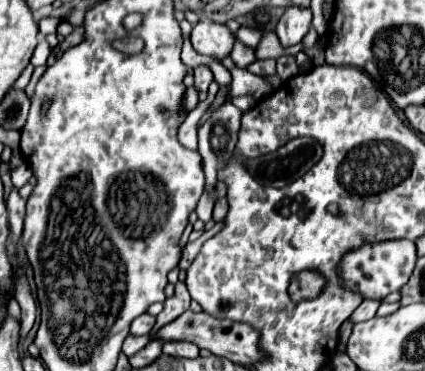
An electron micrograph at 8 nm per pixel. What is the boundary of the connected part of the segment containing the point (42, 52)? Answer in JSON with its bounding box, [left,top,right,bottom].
[31,39,51,65]

